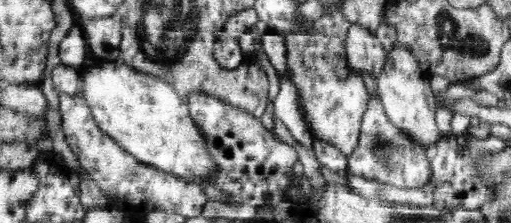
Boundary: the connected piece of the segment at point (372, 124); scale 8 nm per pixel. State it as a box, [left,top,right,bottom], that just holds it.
[348,97,429,188]

